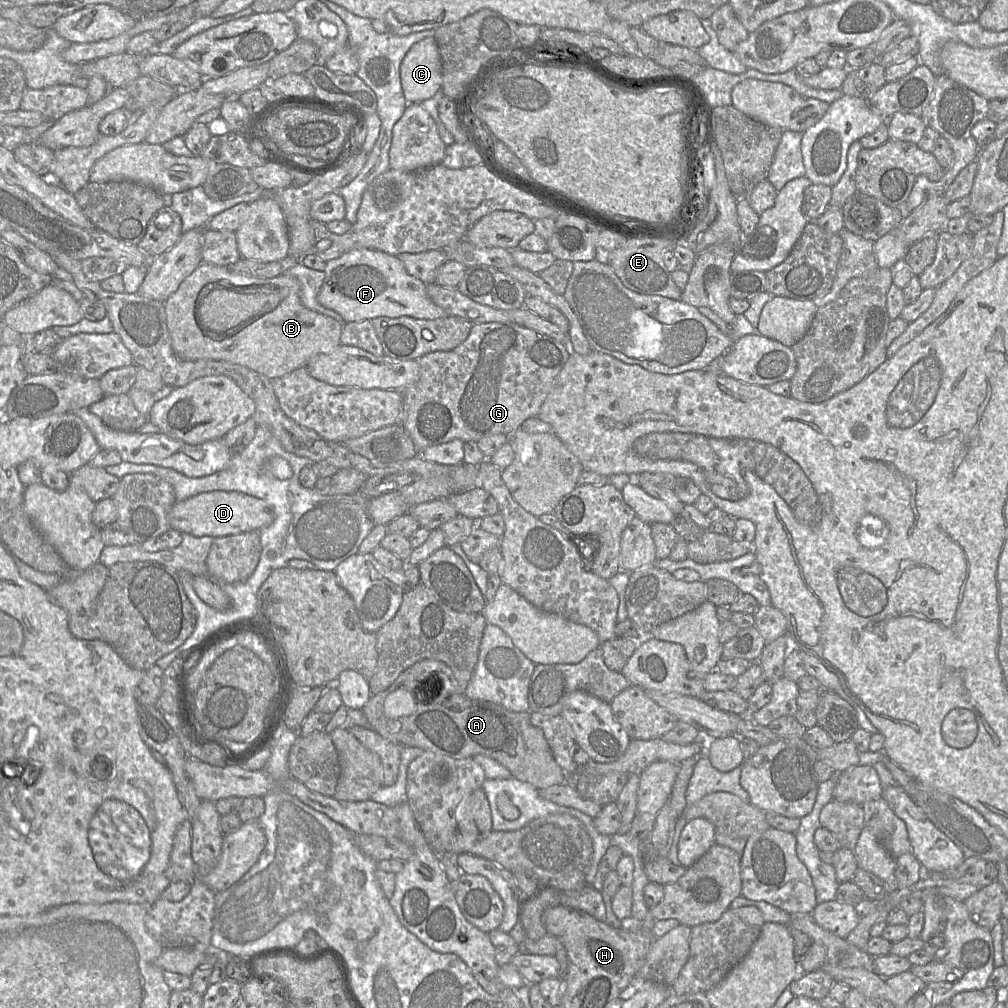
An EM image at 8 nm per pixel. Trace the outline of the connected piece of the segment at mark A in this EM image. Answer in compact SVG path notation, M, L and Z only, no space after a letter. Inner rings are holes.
M433 659L416 662L404 670L386 690L371 695L361 711L366 716L372 730L384 739L402 747L417 747L453 759L473 758L476 755L487 756L506 767L513 777L530 783L537 789L545 789L567 781L568 775L554 759L543 731L531 723L529 711L513 712L499 704L473 700L468 698L465 693L459 693L457 681L451 669L444 662ZM397 689L409 690L416 702L416 708L408 716L388 718L384 714L384 701L390 693Z

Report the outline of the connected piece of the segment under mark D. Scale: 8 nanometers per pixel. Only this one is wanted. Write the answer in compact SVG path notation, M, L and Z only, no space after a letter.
M211 491L200 493L184 501L177 501L169 514L170 526L181 533L196 537L213 538L237 535L270 526L275 512L265 500L237 491Z

